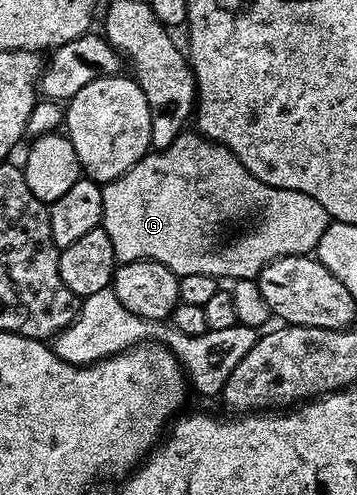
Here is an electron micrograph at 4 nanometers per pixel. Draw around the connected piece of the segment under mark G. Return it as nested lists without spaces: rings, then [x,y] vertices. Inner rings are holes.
[[[182,133],[173,140],[167,149],[150,150],[125,175],[120,175],[111,183],[102,186],[103,217],[101,222],[111,245],[115,249],[118,264],[150,259],[167,265],[180,277],[191,273],[207,273],[218,281],[236,281],[239,279],[256,279],[270,263],[288,255],[309,255],[316,252],[319,237],[331,222],[327,209],[293,189],[269,187],[256,179],[241,162],[223,146],[222,143],[205,138],[200,133]],[[248,215],[254,215],[253,231],[246,233],[242,239],[234,241],[230,247],[213,248],[213,238],[228,223],[237,223]]]

